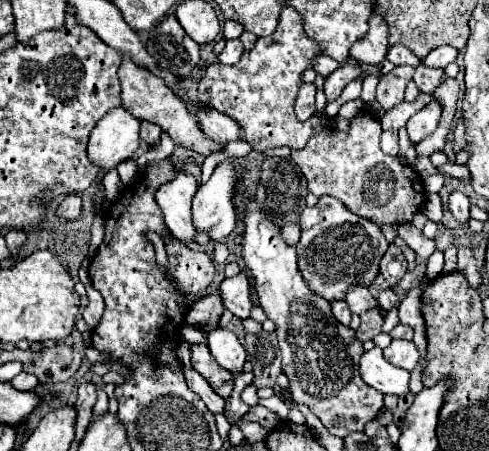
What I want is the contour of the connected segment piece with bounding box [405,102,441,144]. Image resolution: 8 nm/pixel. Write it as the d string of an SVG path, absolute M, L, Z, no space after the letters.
M431 102L423 110L419 110L415 116L409 118L409 122L405 126L409 140L415 142L415 144L421 142L425 136L429 136L437 128L439 118L441 118L441 106L439 106L439 102Z

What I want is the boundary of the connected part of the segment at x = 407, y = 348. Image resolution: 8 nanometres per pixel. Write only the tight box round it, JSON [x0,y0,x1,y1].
[383,340,419,370]

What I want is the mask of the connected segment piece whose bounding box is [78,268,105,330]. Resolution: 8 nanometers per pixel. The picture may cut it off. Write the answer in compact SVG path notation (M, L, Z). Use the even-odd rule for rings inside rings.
M80 268L79 279L84 284L87 297L89 299L88 306L83 310L82 317L89 326L91 330L93 330L103 315L105 304L101 294L93 288L92 282L89 278L88 269Z

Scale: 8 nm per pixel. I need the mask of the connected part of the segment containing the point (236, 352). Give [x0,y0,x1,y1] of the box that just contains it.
[207,328,245,374]

